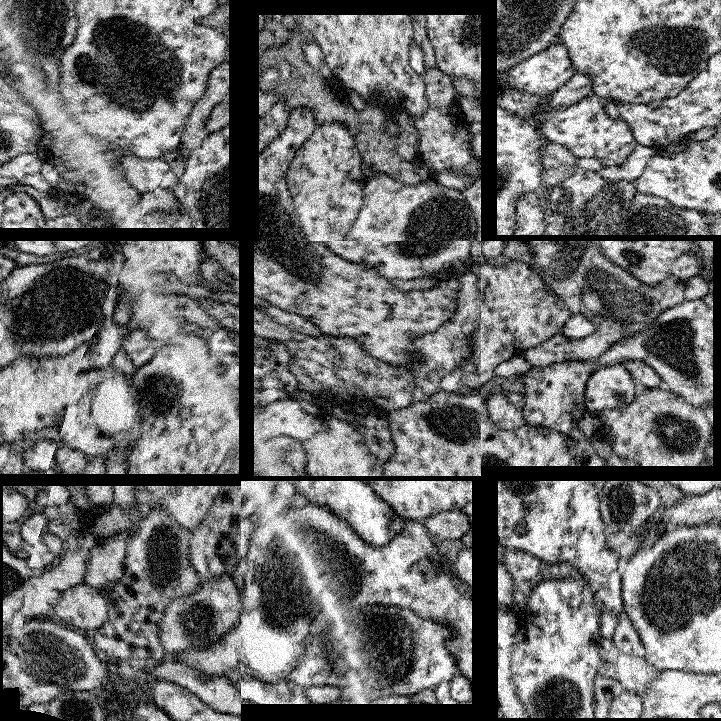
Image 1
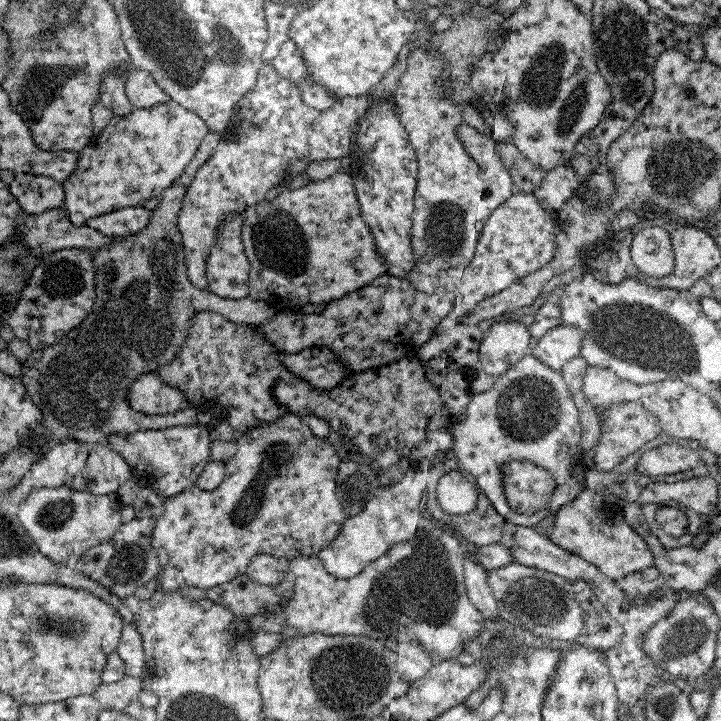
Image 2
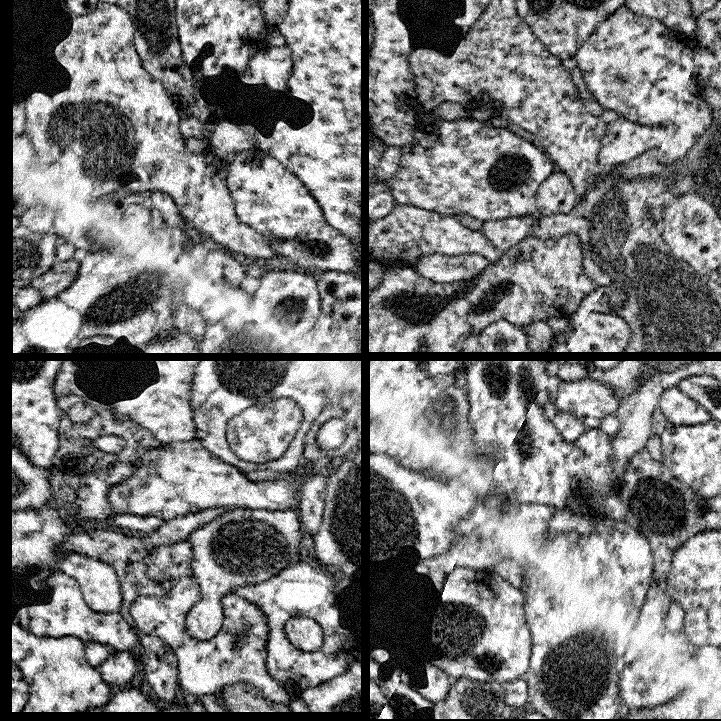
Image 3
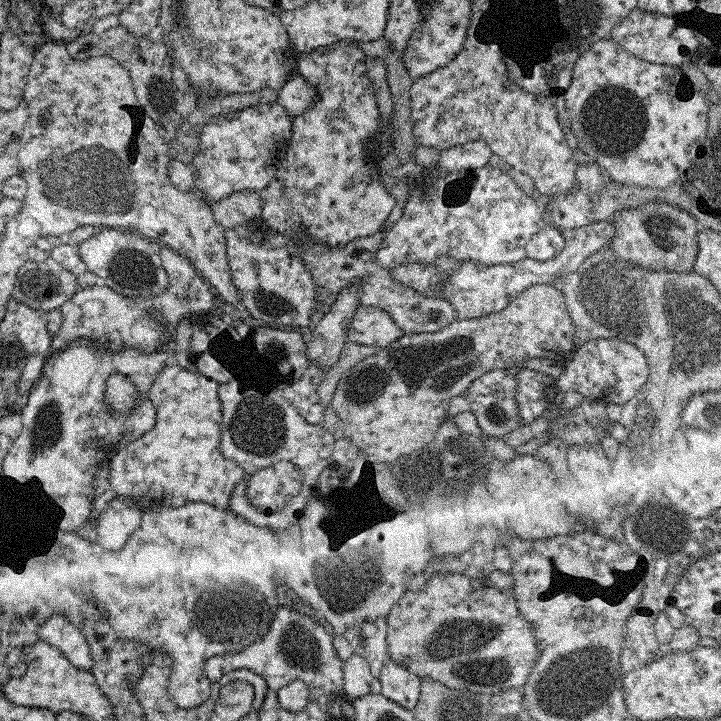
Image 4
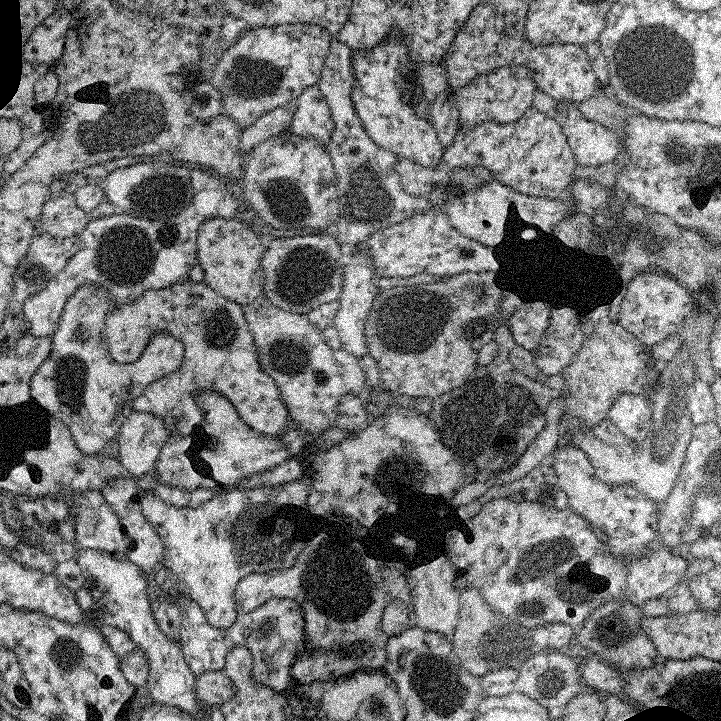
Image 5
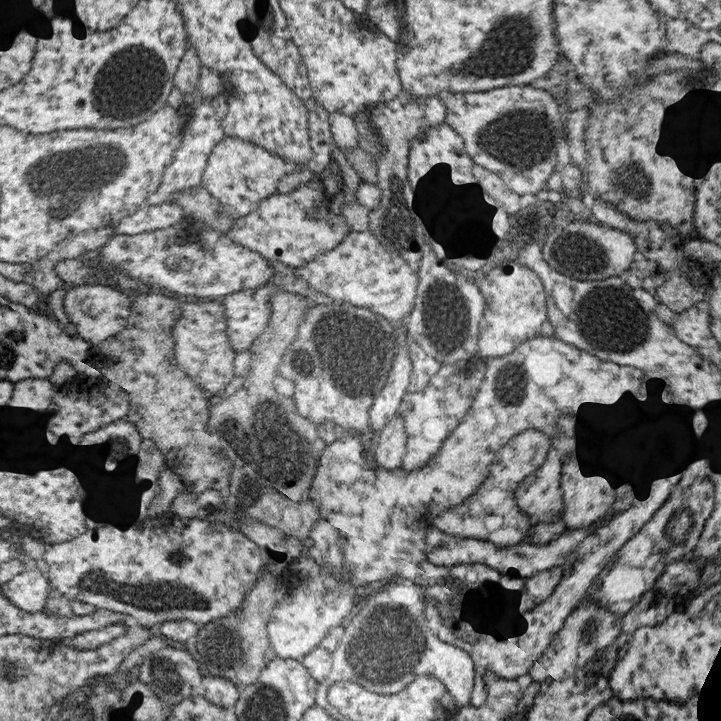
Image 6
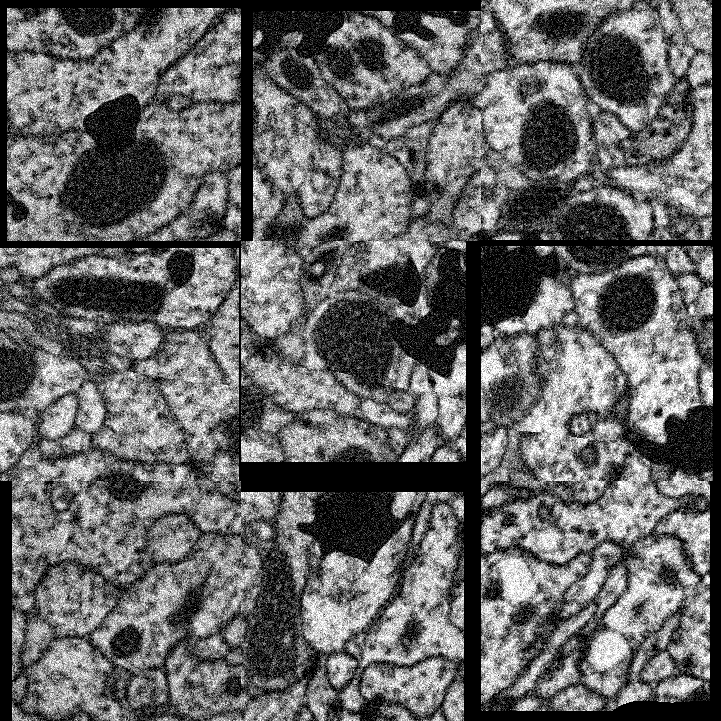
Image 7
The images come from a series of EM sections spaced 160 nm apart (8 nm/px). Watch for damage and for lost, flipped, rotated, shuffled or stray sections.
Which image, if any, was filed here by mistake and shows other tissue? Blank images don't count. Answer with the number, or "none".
none

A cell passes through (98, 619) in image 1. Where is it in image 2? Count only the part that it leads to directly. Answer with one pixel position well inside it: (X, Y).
(640, 585)

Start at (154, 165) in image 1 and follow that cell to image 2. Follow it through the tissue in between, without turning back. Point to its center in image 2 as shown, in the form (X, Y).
(560, 185)

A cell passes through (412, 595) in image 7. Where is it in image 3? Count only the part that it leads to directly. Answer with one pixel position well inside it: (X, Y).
(303, 591)

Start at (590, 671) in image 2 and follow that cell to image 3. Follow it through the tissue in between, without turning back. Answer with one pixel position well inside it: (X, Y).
(202, 667)

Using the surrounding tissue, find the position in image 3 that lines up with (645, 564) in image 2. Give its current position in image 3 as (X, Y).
(132, 511)

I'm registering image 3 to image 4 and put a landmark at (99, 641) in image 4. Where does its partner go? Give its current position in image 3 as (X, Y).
(116, 572)

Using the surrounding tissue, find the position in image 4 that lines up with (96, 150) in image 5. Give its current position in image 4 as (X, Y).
(73, 213)

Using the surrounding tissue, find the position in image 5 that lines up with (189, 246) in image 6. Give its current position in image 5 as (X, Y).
(579, 231)

